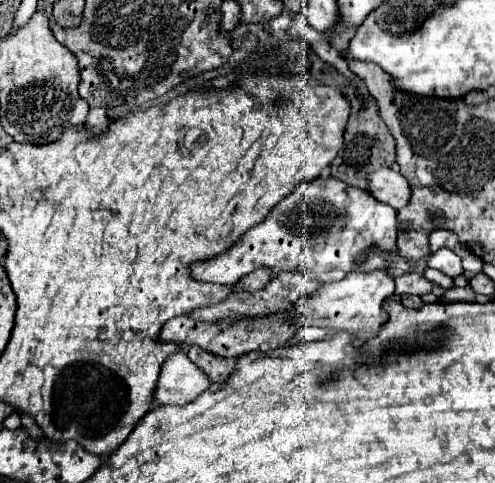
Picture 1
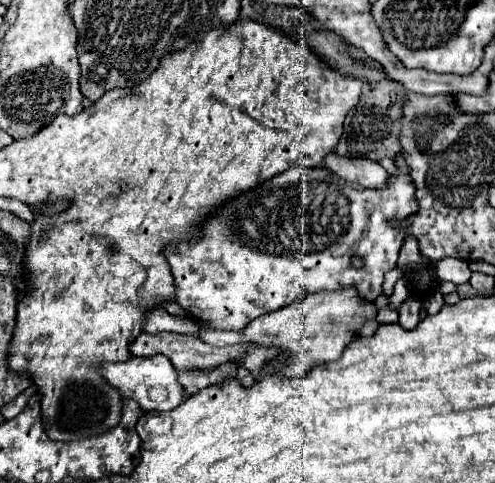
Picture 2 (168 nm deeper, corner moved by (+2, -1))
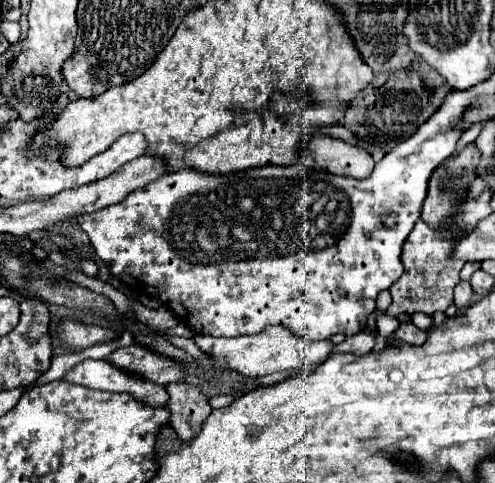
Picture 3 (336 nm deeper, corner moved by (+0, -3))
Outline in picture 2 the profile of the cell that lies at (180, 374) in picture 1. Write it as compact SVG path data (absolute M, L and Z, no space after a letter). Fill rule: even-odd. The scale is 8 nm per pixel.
M155 355L155 357L147 357L147 359L131 357L121 363L101 363L97 371L105 375L103 379L107 379L107 383L111 383L111 387L115 387L127 399L135 399L145 411L171 411L177 405L181 405L181 401L185 397L183 387L179 387L179 383L177 383L177 371L175 371L175 367L171 367L171 361L165 355ZM155 385L161 385L167 391L167 399L161 403L151 401L149 393Z

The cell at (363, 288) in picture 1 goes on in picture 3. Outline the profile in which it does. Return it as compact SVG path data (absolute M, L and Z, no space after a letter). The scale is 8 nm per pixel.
M267 325L261 333L247 337L195 335L195 343L201 351L215 357L215 365L219 369L233 369L245 377L261 377L277 371L293 371L305 365L319 365L335 349L331 341L303 341L301 337L295 337L295 333L291 333L285 325Z

